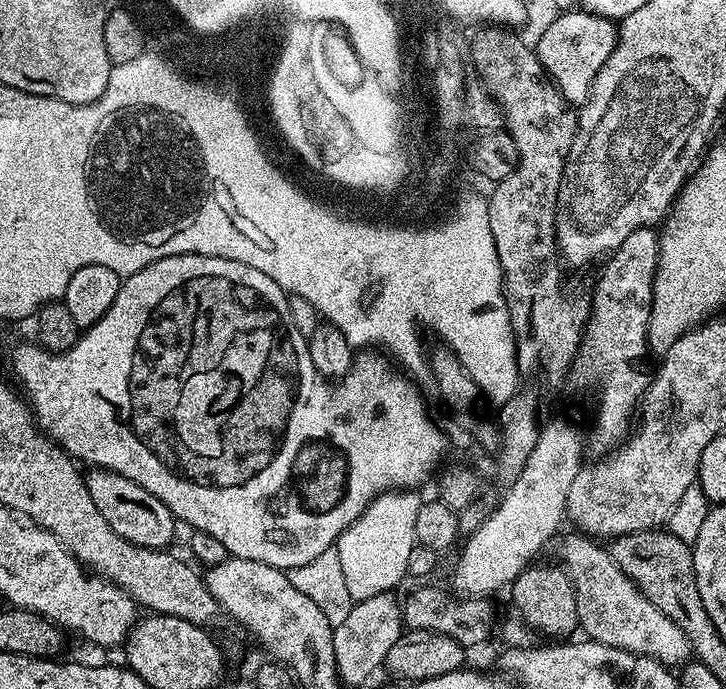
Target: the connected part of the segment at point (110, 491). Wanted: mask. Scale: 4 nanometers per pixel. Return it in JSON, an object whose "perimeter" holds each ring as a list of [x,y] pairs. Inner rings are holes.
{"perimeter":[[[92,468],[89,473],[86,479],[90,498],[94,498],[94,506],[98,506],[98,511],[102,513],[102,518],[106,518],[114,534],[140,548],[164,550],[171,545],[168,543],[176,536],[178,521],[162,501],[150,494],[150,490],[138,486],[138,482],[130,482],[130,478],[122,474],[108,472],[105,468]]]}

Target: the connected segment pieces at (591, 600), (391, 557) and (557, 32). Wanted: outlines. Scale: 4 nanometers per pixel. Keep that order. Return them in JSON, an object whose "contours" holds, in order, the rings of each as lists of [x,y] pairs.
{"contours":[[[[587,534],[575,535],[561,535],[555,541],[555,559],[572,580],[579,631],[589,640],[597,640],[600,644],[614,646],[630,654],[651,656],[665,666],[688,664],[692,647],[686,634],[682,634],[682,630],[678,630],[678,626],[674,626],[674,622],[670,622],[670,618],[666,618],[666,614],[662,614],[654,602],[641,594],[636,583],[614,562],[611,551],[605,545],[604,548],[600,545],[603,543]]],[[[389,490],[387,492],[381,492],[380,495],[374,497],[371,502],[368,504],[368,507],[365,508],[362,515],[360,515],[348,529],[343,532],[343,534],[338,537],[334,547],[338,552],[339,561],[342,562],[342,571],[346,578],[347,589],[352,595],[354,601],[365,600],[366,598],[374,598],[378,594],[383,592],[391,593],[392,588],[396,588],[400,584],[400,579],[405,579],[408,576],[408,563],[410,562],[410,550],[414,550],[416,543],[416,535],[414,534],[414,521],[418,518],[418,510],[422,503],[421,497],[416,497],[417,493],[412,490]]],[[[564,10],[559,15],[545,26],[540,41],[535,41],[536,56],[564,99],[573,106],[582,106],[588,100],[598,70],[602,70],[614,50],[618,28],[613,21],[583,10]]]]}

